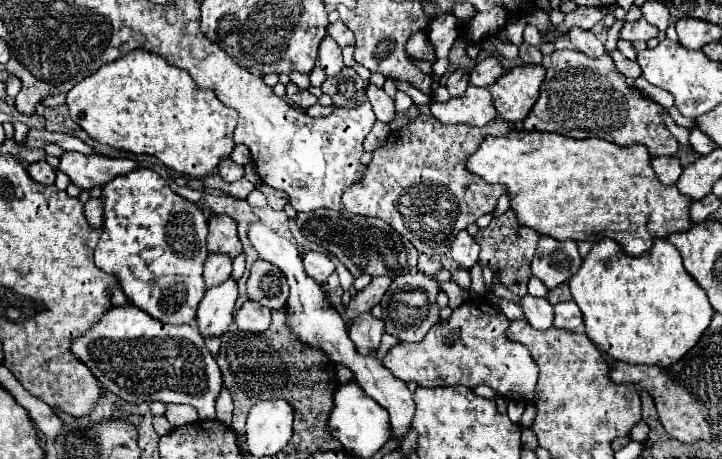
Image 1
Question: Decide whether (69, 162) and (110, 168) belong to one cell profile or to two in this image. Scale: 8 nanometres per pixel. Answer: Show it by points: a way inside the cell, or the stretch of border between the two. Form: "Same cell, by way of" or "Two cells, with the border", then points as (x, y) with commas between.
Same cell, by way of (88, 172)

